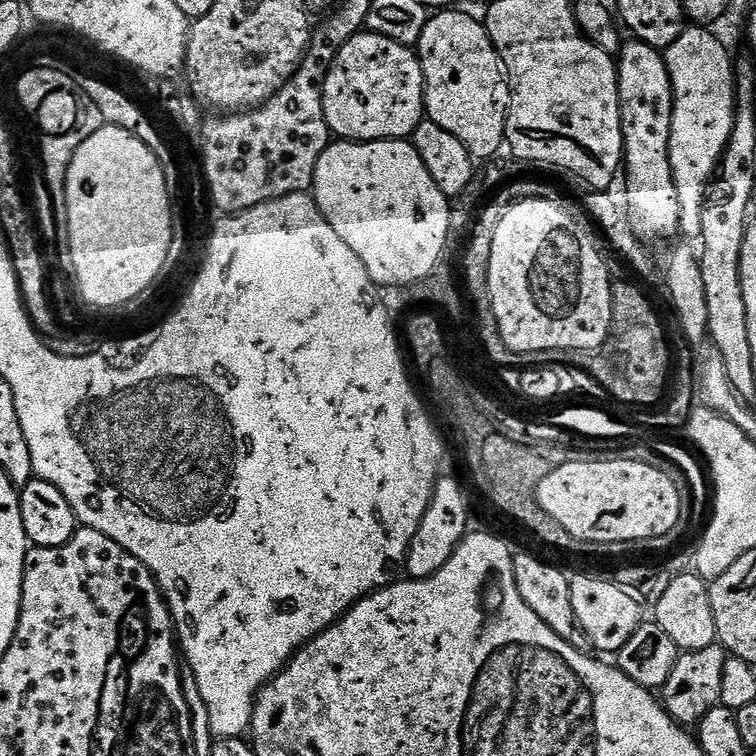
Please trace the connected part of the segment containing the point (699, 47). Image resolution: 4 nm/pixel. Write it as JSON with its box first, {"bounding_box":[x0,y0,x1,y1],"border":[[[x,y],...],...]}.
{"bounding_box":[663,26,736,242],"border":[[[688,26],[685,27],[683,34],[673,42],[671,46],[663,49],[664,61],[666,62],[666,70],[670,74],[670,82],[672,83],[672,133],[670,134],[670,166],[674,174],[674,190],[678,190],[678,210],[680,211],[680,231],[681,237],[692,240],[688,242],[699,241],[702,234],[702,198],[706,194],[706,186],[708,181],[712,179],[714,170],[718,166],[718,162],[722,158],[722,154],[726,150],[726,142],[730,142],[730,130],[734,126],[734,114],[736,113],[736,74],[734,71],[734,56],[728,53],[728,48],[719,40],[718,37],[704,26]]]}

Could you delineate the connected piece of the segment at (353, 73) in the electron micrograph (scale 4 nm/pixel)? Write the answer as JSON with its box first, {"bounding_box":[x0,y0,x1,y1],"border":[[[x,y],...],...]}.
{"bounding_box":[324,30,425,142],"border":[[[361,30],[351,36],[334,58],[324,77],[324,113],[329,133],[340,140],[363,142],[366,140],[402,140],[425,119],[424,75],[420,57],[409,45],[399,44],[377,32]]]}

